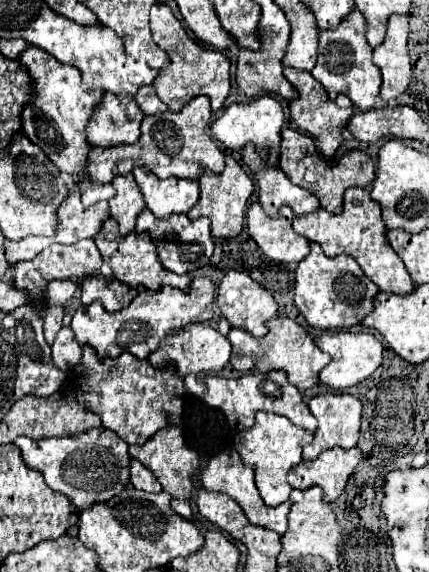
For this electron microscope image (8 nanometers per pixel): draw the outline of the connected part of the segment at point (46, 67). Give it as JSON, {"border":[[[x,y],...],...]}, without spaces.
{"border":[[[28,46],[20,58],[16,58],[32,78],[32,96],[22,108],[22,130],[24,134],[36,142],[48,154],[48,158],[58,166],[58,170],[68,172],[72,178],[80,178],[82,190],[82,204],[90,206],[98,200],[110,200],[116,192],[110,184],[98,186],[84,182],[84,164],[88,158],[88,140],[84,128],[94,112],[94,106],[100,102],[100,90],[86,90],[82,88],[82,74],[74,66],[64,66],[56,62],[56,58],[44,54],[38,46]]]}

